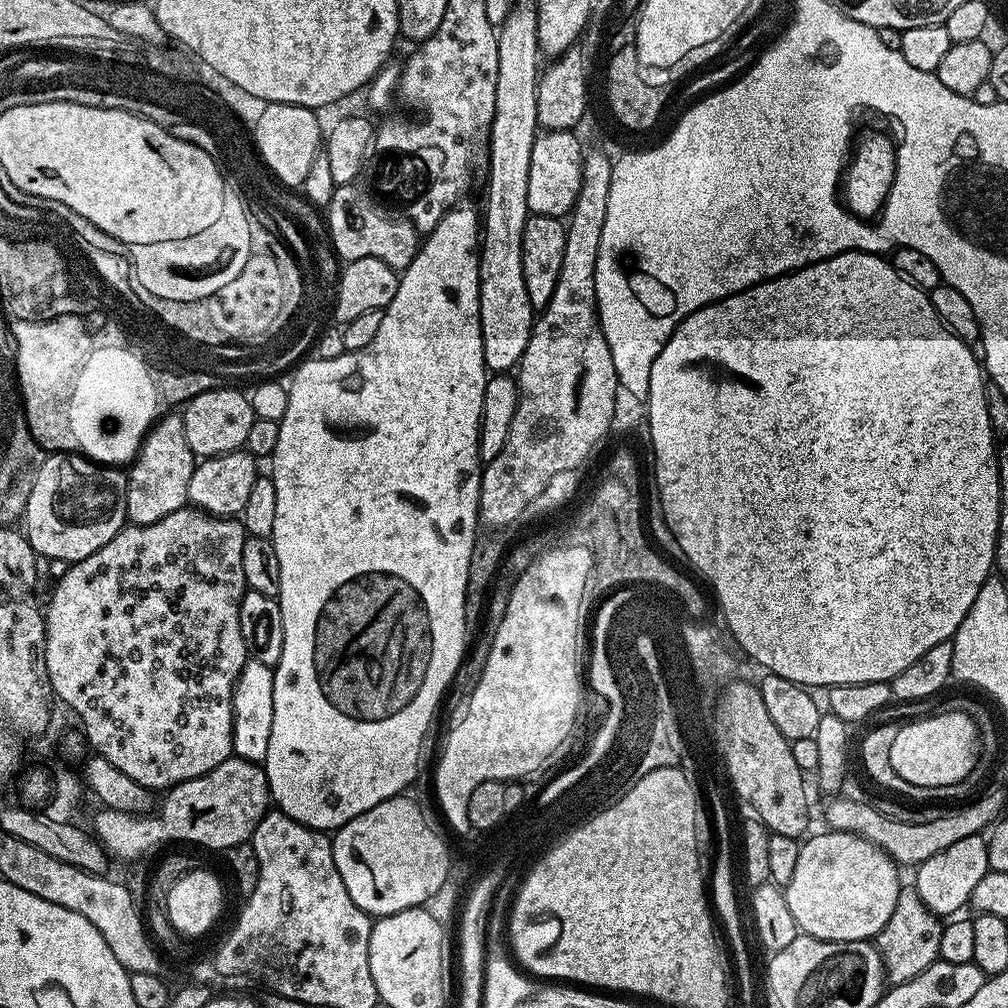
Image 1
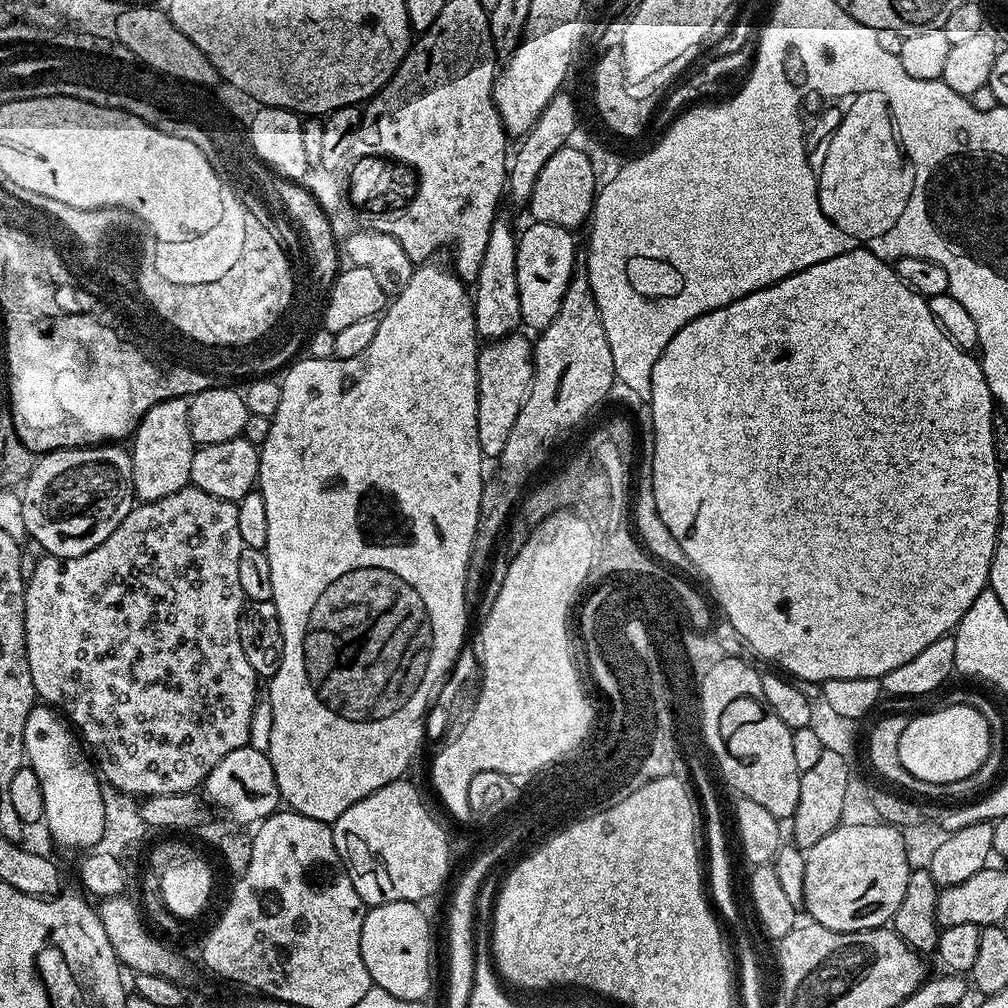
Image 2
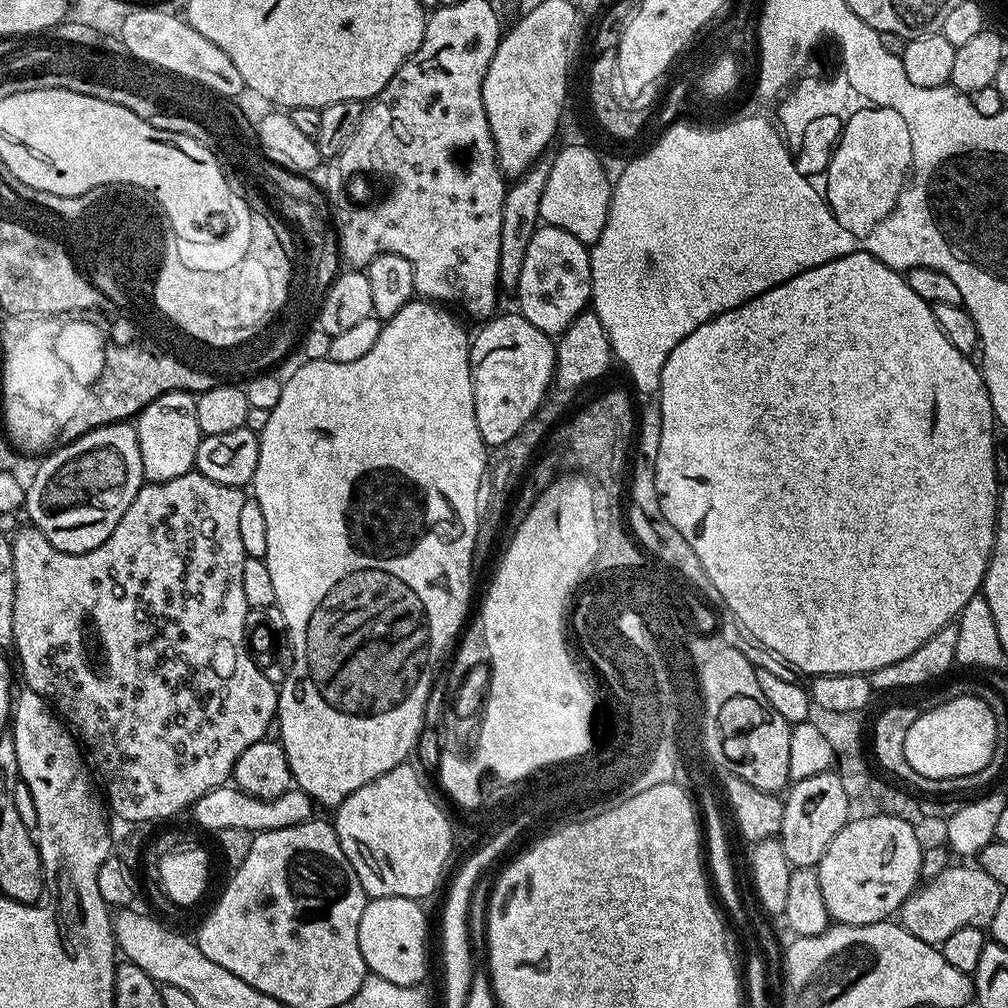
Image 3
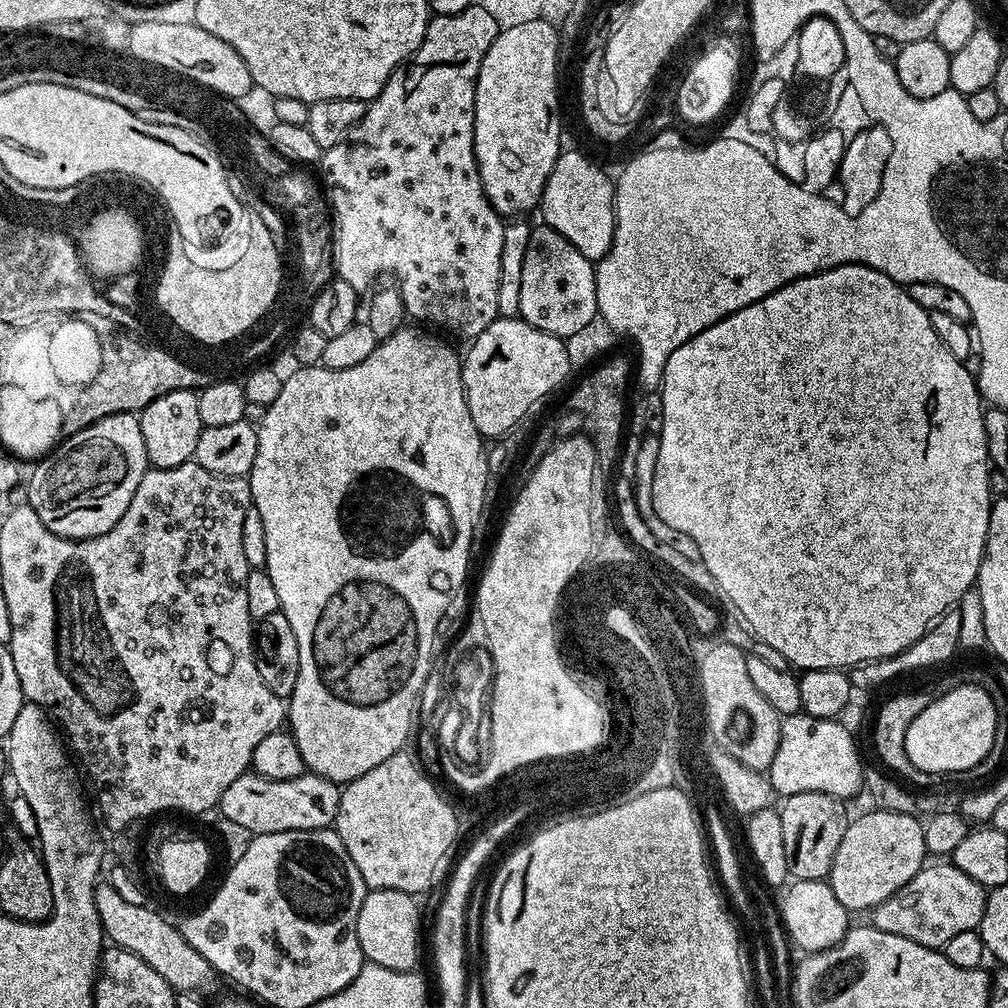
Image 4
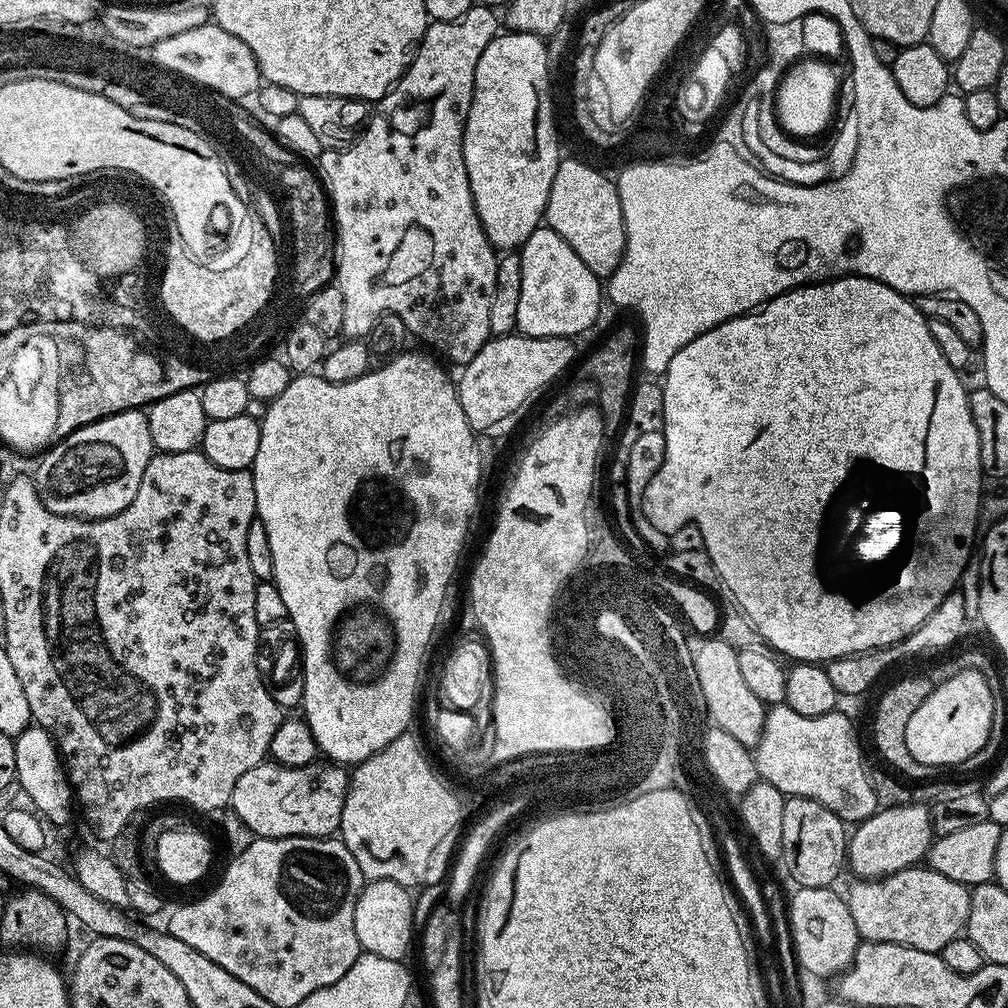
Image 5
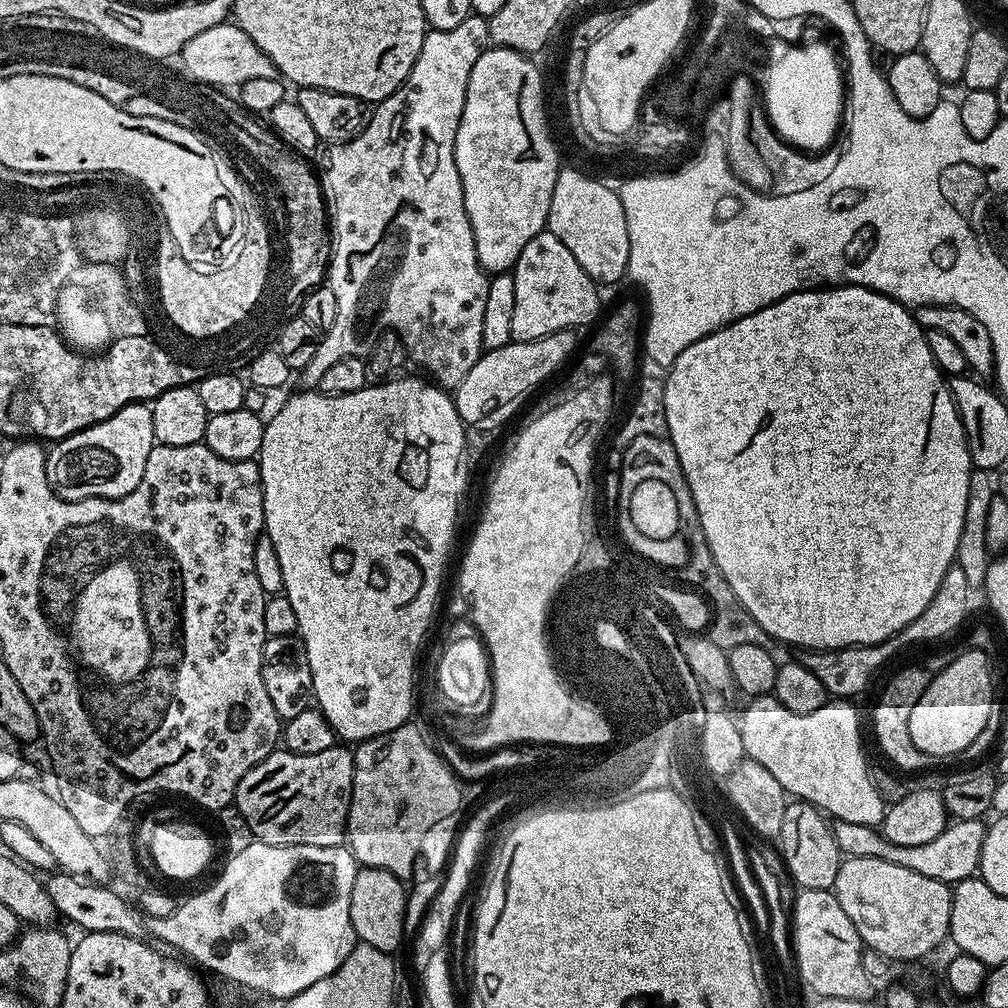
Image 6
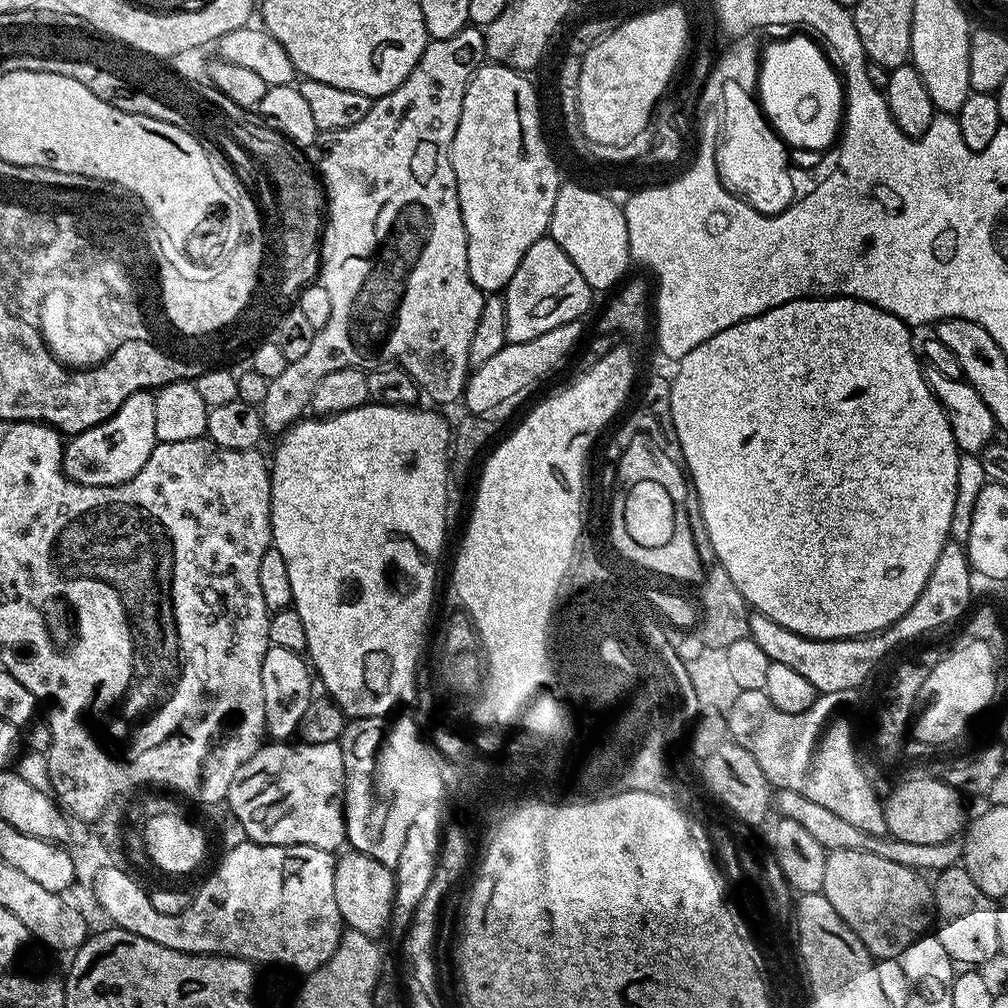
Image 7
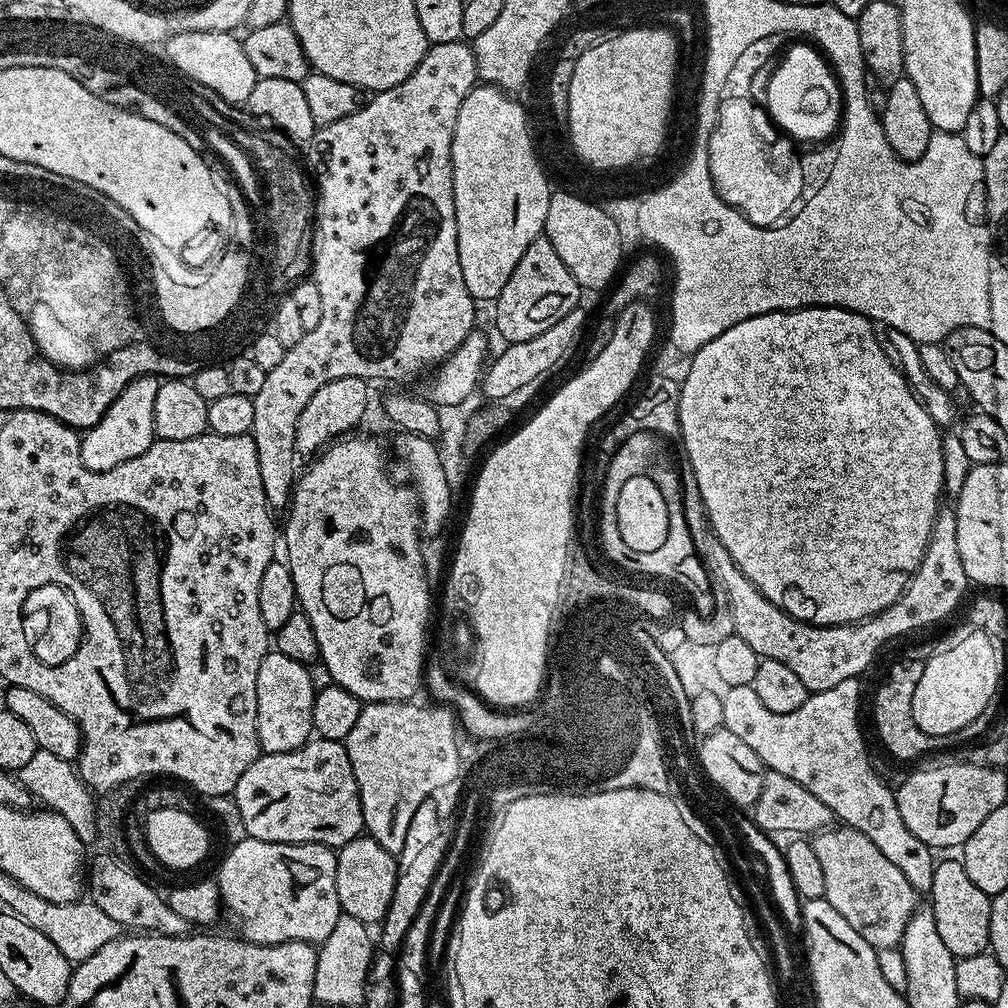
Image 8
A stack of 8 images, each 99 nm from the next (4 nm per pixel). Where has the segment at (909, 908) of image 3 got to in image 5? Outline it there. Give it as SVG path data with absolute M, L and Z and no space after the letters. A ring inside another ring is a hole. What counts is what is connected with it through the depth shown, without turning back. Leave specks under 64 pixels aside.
M924 866L883 878L860 878L855 882L857 884L846 892L846 899L861 941L890 942L938 954L946 942L965 931L972 897L969 885L950 882L950 878L942 878L942 874ZM908 887L912 887L909 892ZM907 896L912 903L913 914L920 916L920 920L907 920L904 917L908 908L900 900Z

